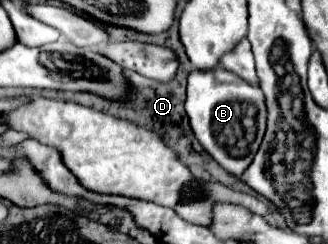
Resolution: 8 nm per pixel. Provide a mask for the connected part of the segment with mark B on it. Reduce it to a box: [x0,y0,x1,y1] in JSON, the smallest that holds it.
[185,67,267,177]

